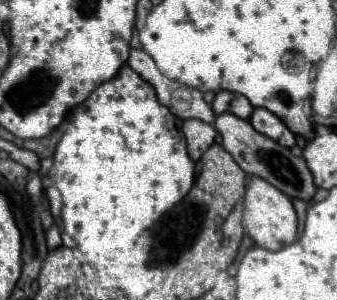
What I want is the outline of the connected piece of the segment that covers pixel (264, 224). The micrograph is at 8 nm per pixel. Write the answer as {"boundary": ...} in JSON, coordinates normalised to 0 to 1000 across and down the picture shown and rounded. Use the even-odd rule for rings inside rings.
{"boundary":[[[742,593],[730,620],[730,653],[724,653],[724,727],[718,727],[724,773],[772,820],[789,833],[825,833],[878,800],[878,767],[884,767],[884,733],[878,733],[878,700],[866,687],[866,667],[837,647],[825,627],[795,613],[777,593]]]}

